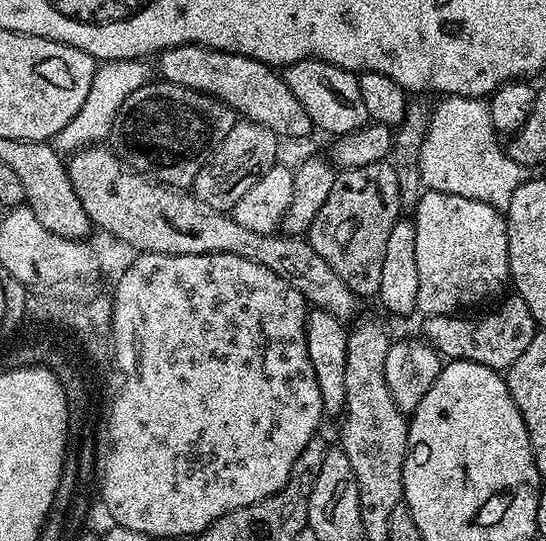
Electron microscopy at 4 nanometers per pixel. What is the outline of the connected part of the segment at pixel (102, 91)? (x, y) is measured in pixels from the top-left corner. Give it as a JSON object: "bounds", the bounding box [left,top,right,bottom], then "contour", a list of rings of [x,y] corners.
{"bounds":[54,59,154,154],"contour":[[[147,59],[143,60],[105,60],[97,67],[94,82],[90,86],[90,94],[86,94],[86,102],[82,102],[82,110],[62,126],[62,130],[54,138],[54,144],[61,153],[71,154],[81,148],[96,146],[100,140],[112,131],[112,123],[126,98],[134,94],[142,86],[153,83],[154,68]]]}

